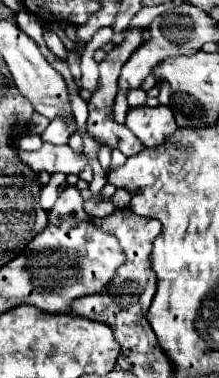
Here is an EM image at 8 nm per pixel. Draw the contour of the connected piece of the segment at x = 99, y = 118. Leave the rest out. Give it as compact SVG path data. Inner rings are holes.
M132 28L126 32L126 38L112 50L106 54L106 58L98 64L100 68L100 78L98 78L98 88L92 92L92 98L88 100L88 108L90 108L90 116L88 116L88 132L102 144L108 146L110 150L118 148L122 154L126 156L134 156L138 154L144 146L142 142L138 142L138 138L134 138L134 134L130 134L130 130L126 130L126 126L116 124L114 116L112 116L112 106L114 106L114 98L116 98L116 90L118 90L118 74L120 68L128 62L128 58L142 46L142 30L144 28Z

